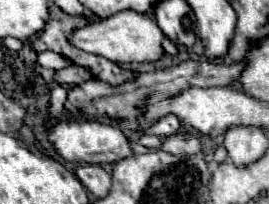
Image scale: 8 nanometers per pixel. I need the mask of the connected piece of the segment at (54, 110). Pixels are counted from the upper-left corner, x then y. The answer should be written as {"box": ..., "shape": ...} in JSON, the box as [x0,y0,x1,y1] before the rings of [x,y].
{"box":[48,86,68,118],"shape":[[[64,86],[52,88],[52,92],[50,92],[50,106],[48,106],[52,118],[60,118],[66,98],[68,98],[68,88],[64,88]]]}

